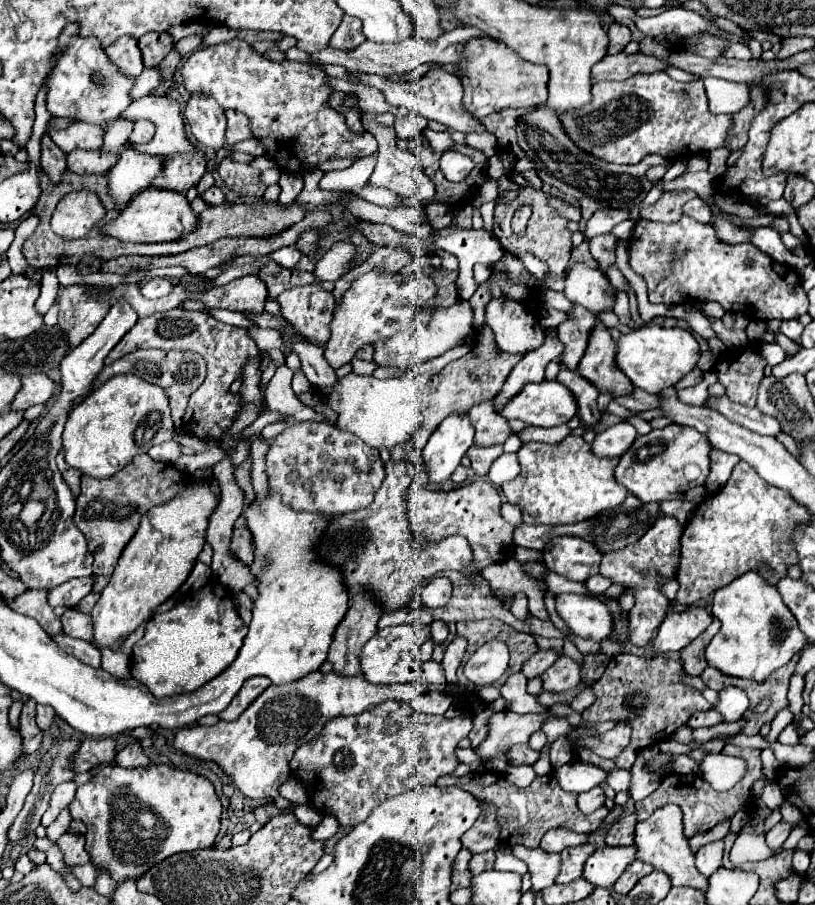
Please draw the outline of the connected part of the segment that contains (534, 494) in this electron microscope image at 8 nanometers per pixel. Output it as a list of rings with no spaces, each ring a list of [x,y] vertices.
[[[569,435],[561,443],[555,443],[555,445],[525,443],[519,449],[517,457],[519,457],[521,473],[513,481],[503,483],[501,489],[507,497],[507,501],[521,509],[523,523],[529,523],[529,525],[569,525],[569,523],[591,519],[605,509],[613,509],[613,507],[621,505],[627,497],[627,489],[623,489],[621,485],[615,485],[613,469],[615,469],[615,461],[619,461],[619,459],[591,457],[589,443],[583,441],[583,437],[579,437],[579,435]]]

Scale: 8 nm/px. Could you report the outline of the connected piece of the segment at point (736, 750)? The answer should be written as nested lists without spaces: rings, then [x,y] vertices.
[[[725,745],[723,753],[725,755],[737,755],[737,757],[747,761],[747,771],[745,771],[743,779],[733,789],[729,789],[725,793],[719,793],[719,791],[711,789],[711,785],[701,775],[677,775],[677,773],[671,773],[661,781],[661,785],[659,785],[659,789],[655,793],[651,793],[643,801],[635,803],[637,821],[641,821],[641,815],[651,815],[657,807],[663,807],[667,803],[675,803],[675,805],[681,807],[685,837],[693,837],[695,833],[703,833],[709,827],[715,827],[715,825],[719,825],[723,821],[729,821],[737,811],[743,809],[745,801],[747,803],[753,801],[753,795],[751,795],[753,783],[759,781],[763,777],[763,773],[761,773],[761,761],[759,761],[761,751],[759,749],[743,749],[743,747],[735,747],[735,745]]]

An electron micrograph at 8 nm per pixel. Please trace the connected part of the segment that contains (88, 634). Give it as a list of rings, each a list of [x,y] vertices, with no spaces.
[[[67,609],[61,617],[63,631],[71,637],[79,637],[83,641],[93,643],[93,619],[89,615],[83,615],[75,609]]]

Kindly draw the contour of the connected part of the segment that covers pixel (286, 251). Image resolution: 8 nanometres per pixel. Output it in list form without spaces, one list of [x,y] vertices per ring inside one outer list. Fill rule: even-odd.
[[[295,245],[281,247],[281,249],[277,249],[277,251],[273,251],[273,253],[269,255],[269,259],[271,259],[271,261],[275,261],[277,265],[287,267],[287,269],[293,269],[293,267],[297,265],[299,257],[301,257],[301,253],[299,253],[299,249],[297,249]]]

